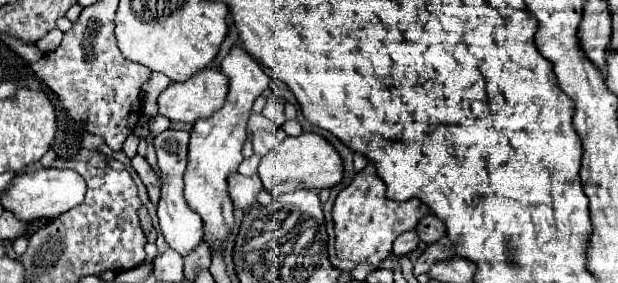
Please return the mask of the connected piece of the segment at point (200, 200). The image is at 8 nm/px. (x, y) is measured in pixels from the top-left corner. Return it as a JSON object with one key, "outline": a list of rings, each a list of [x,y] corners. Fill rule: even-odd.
{"outline":[[[234,44],[234,48],[222,60],[220,70],[228,76],[228,94],[220,110],[216,110],[210,118],[198,120],[190,130],[188,168],[184,174],[184,198],[188,206],[202,216],[204,240],[210,244],[212,250],[222,252],[230,226],[234,226],[234,206],[228,196],[226,176],[236,172],[238,164],[242,162],[242,144],[248,138],[246,124],[252,114],[254,100],[262,94],[264,88],[268,88],[270,78],[240,44]]]}

